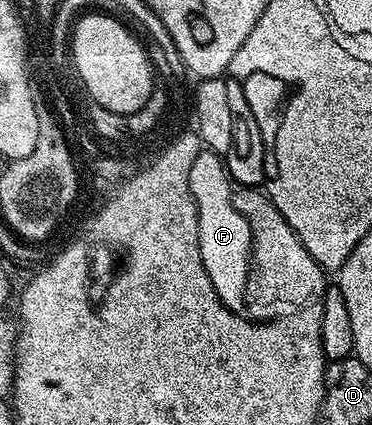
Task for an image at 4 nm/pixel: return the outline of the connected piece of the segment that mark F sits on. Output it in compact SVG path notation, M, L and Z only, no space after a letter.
M203 149L196 161L192 161L188 185L198 210L200 257L204 261L204 269L208 269L208 281L212 281L216 297L220 297L229 311L241 312L246 305L246 282L250 268L250 226L234 204L235 188L226 169L225 158L215 151Z

